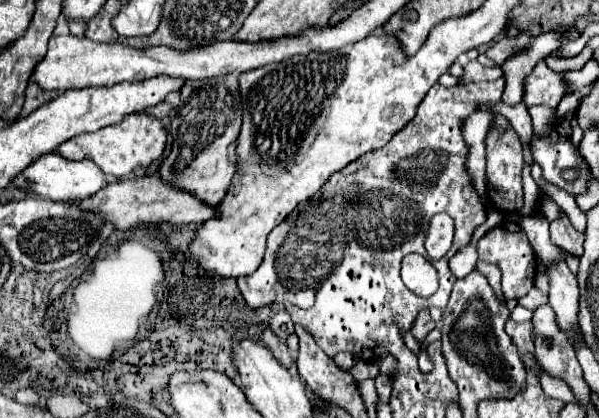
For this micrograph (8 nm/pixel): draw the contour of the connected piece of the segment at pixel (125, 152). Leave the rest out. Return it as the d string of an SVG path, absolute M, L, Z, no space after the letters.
M131 113L127 119L103 127L103 131L95 131L91 135L77 135L75 139L69 139L67 143L59 145L57 151L67 159L91 159L97 167L103 169L103 173L113 175L115 179L121 179L137 169L147 169L153 161L157 161L167 145L167 131L163 123L147 113Z

